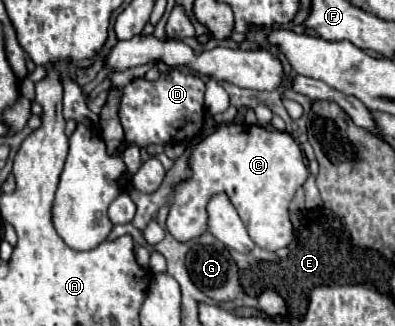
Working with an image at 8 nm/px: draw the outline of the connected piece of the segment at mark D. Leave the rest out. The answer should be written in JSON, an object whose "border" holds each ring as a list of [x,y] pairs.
{"border":[[[171,68],[163,72],[155,82],[145,78],[133,78],[121,88],[119,96],[119,122],[125,130],[125,142],[145,148],[149,144],[169,144],[196,136],[205,120],[203,108],[205,82],[181,68]]]}

